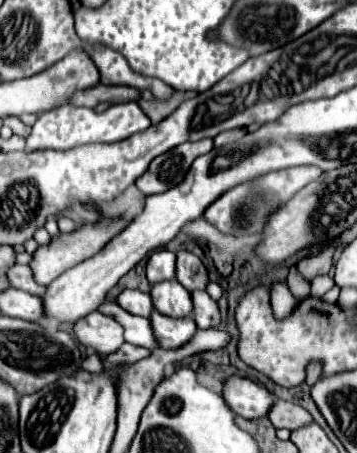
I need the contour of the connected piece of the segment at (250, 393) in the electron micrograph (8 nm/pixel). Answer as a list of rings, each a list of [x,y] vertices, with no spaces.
[[[241,375],[227,377],[221,395],[233,413],[245,419],[265,417],[273,403],[273,397],[265,387],[259,387],[255,381]]]

